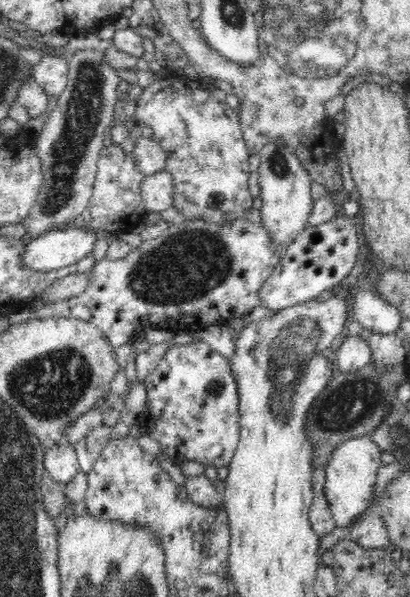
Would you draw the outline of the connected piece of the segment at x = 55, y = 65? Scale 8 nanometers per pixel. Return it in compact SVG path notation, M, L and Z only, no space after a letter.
M50 54L42 56L42 61L33 67L34 80L47 96L58 99L68 86L69 63L62 57L53 57Z

